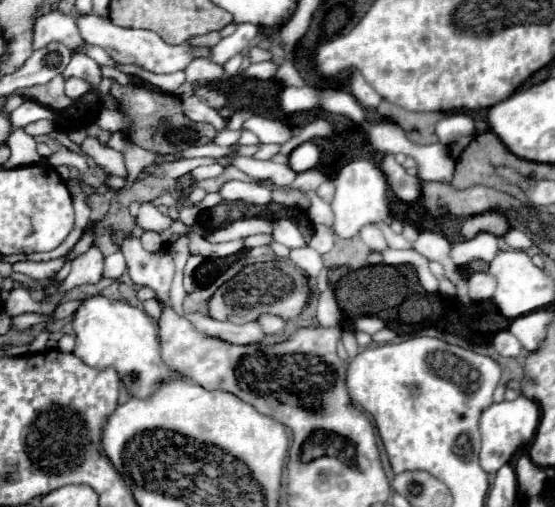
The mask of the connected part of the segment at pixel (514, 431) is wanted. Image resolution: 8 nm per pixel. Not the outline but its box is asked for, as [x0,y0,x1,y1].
[479,395,539,473]

